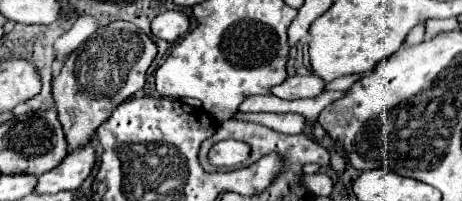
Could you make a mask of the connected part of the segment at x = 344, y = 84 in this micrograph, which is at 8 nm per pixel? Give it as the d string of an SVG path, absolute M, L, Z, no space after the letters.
M342 76L342 78L338 78L338 80L328 82L328 84L324 86L324 90L326 90L326 92L328 92L328 90L340 90L340 92L344 92L344 90L348 90L358 78L360 78L360 76Z

